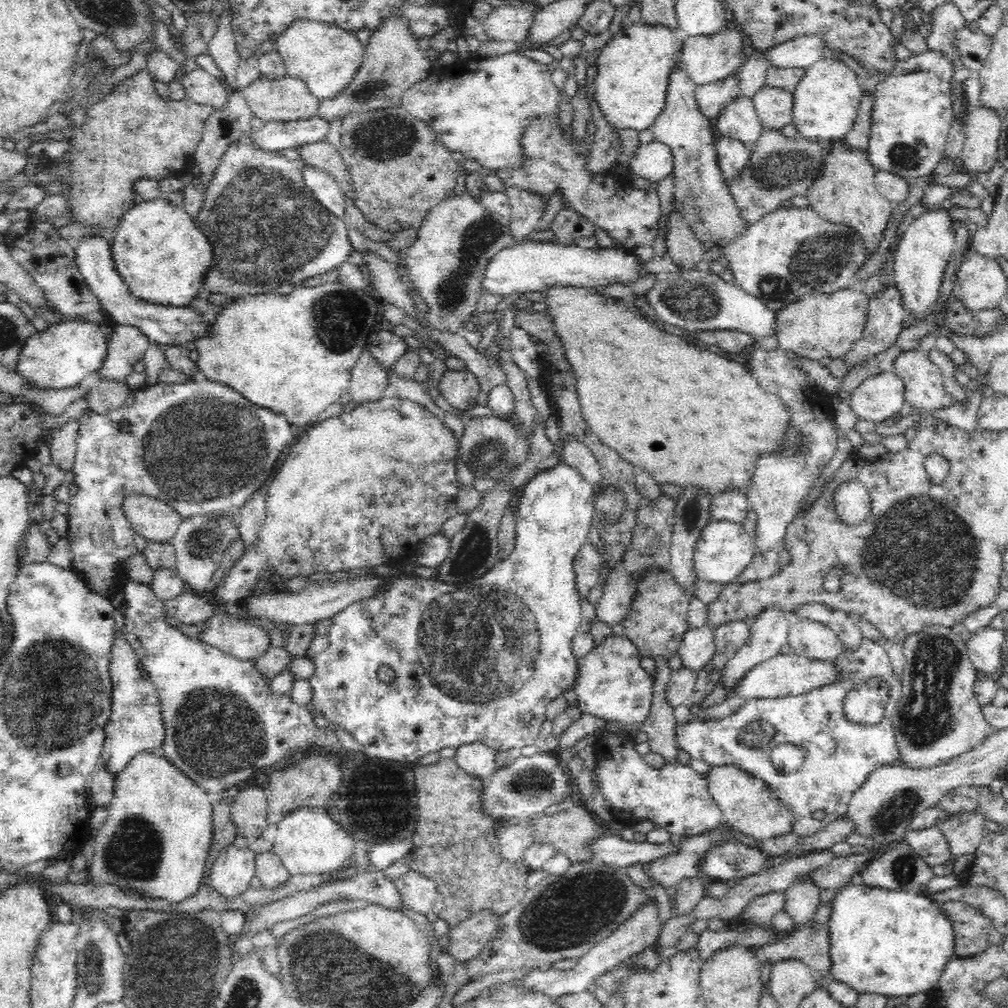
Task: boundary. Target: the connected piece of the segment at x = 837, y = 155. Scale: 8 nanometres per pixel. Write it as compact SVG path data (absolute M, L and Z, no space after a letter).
M836 147L831 152L831 159L826 164L825 173L822 173L817 183L814 183L807 196L809 206L823 219L829 220L834 224L846 225L850 230L860 235L862 245L864 245L864 263L867 260L870 262L870 258L880 250L880 242L884 240L884 232L886 232L888 220L890 220L890 215L895 209L895 204L885 196L882 196L882 193L876 188L875 176L877 171L872 165L872 161L870 161L868 152L862 152L858 149L844 151L844 149Z

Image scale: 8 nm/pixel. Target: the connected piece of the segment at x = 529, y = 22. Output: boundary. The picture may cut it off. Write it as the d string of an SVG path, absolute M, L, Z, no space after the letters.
M501 5L482 20L489 36L495 40L524 41L531 38L538 12L518 6Z

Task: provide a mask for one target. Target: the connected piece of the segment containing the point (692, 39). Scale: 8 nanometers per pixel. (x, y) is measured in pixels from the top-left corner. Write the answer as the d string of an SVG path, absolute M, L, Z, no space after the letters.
M733 25L728 30L712 36L684 34L679 60L685 64L686 72L697 85L717 83L736 74L744 62L740 54L743 48L742 37L742 33Z

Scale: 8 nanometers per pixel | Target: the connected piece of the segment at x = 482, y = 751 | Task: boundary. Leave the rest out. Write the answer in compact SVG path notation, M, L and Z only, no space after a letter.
M476 740L457 748L455 761L469 775L489 781L496 769L496 750Z

